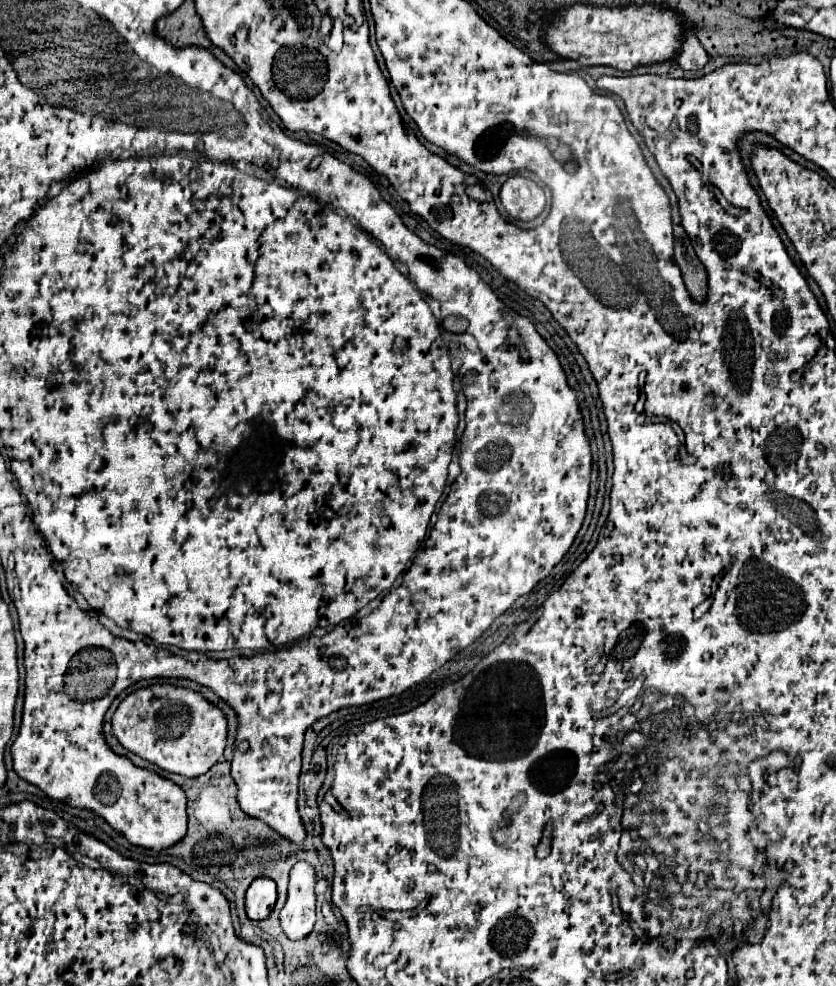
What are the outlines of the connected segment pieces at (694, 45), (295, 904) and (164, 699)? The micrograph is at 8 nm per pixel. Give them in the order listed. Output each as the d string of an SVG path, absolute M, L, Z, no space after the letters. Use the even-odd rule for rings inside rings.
M692 33L684 35L684 47L680 51L680 57L676 57L676 61L682 69L692 71L692 73L700 71L708 63L708 55L696 35L692 35Z
M298 861L290 871L288 899L280 911L280 925L290 939L306 937L316 921L316 873L314 867Z
M150 685L130 693L112 717L112 733L120 745L164 771L184 777L204 775L224 753L226 717L200 693L174 685Z

